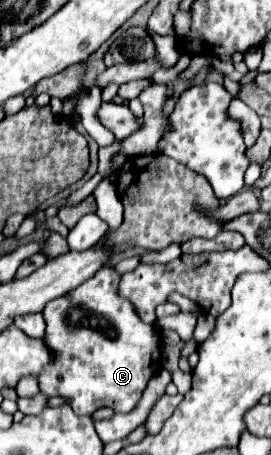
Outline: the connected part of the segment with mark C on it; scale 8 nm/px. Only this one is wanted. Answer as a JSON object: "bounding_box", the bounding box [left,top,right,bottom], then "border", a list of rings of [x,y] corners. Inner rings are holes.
{"bounding_box":[40,266,162,416],"border":[[[104,266],[66,296],[50,300],[42,312],[46,320],[44,340],[54,350],[56,360],[40,372],[40,392],[68,398],[80,416],[90,416],[102,406],[110,406],[114,412],[132,412],[162,364],[158,328],[138,320],[134,304],[118,296],[120,278],[122,274],[114,266]],[[72,308],[82,308],[84,314],[78,318]]]}

